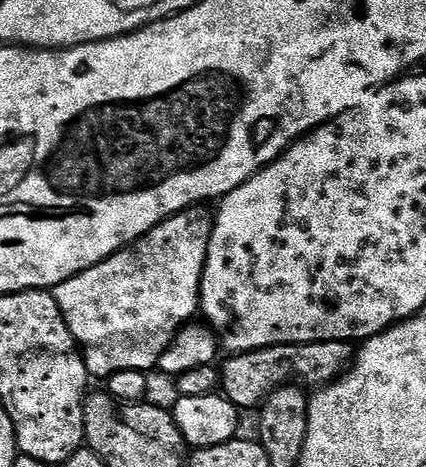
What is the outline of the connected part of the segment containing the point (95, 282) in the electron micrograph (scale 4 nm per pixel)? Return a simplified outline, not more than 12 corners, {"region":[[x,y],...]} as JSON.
{"region":[[212,211],[53,293],[87,373],[151,372],[200,313]]}

